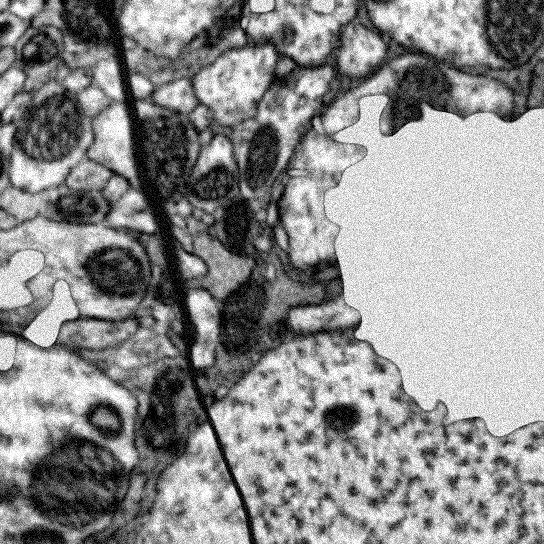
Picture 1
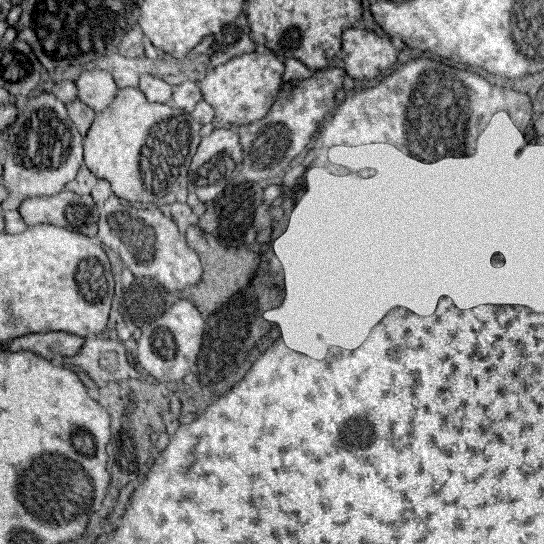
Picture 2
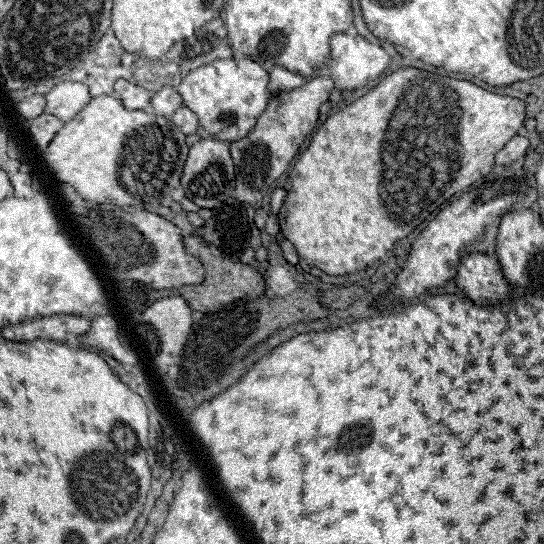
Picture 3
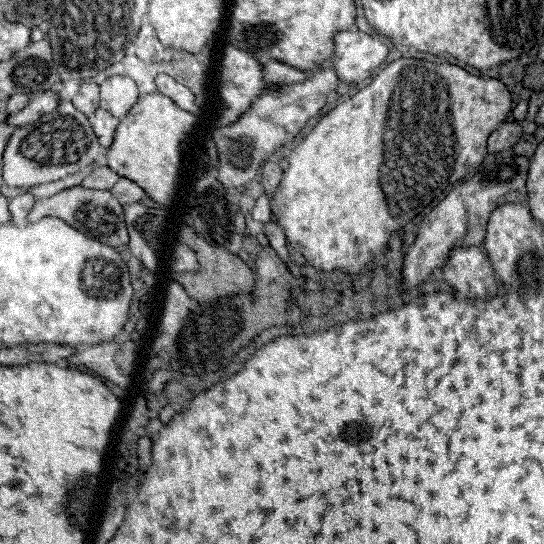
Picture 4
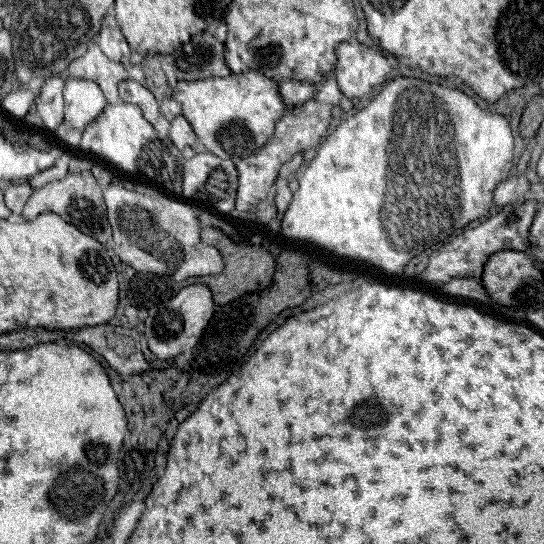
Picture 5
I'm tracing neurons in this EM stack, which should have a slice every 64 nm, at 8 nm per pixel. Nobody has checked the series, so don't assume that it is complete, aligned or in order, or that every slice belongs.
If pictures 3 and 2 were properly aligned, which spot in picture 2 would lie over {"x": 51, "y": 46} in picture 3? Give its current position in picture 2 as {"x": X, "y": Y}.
{"x": 74, "y": 30}

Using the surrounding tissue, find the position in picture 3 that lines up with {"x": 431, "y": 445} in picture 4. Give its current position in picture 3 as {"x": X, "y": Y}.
{"x": 447, "y": 448}

